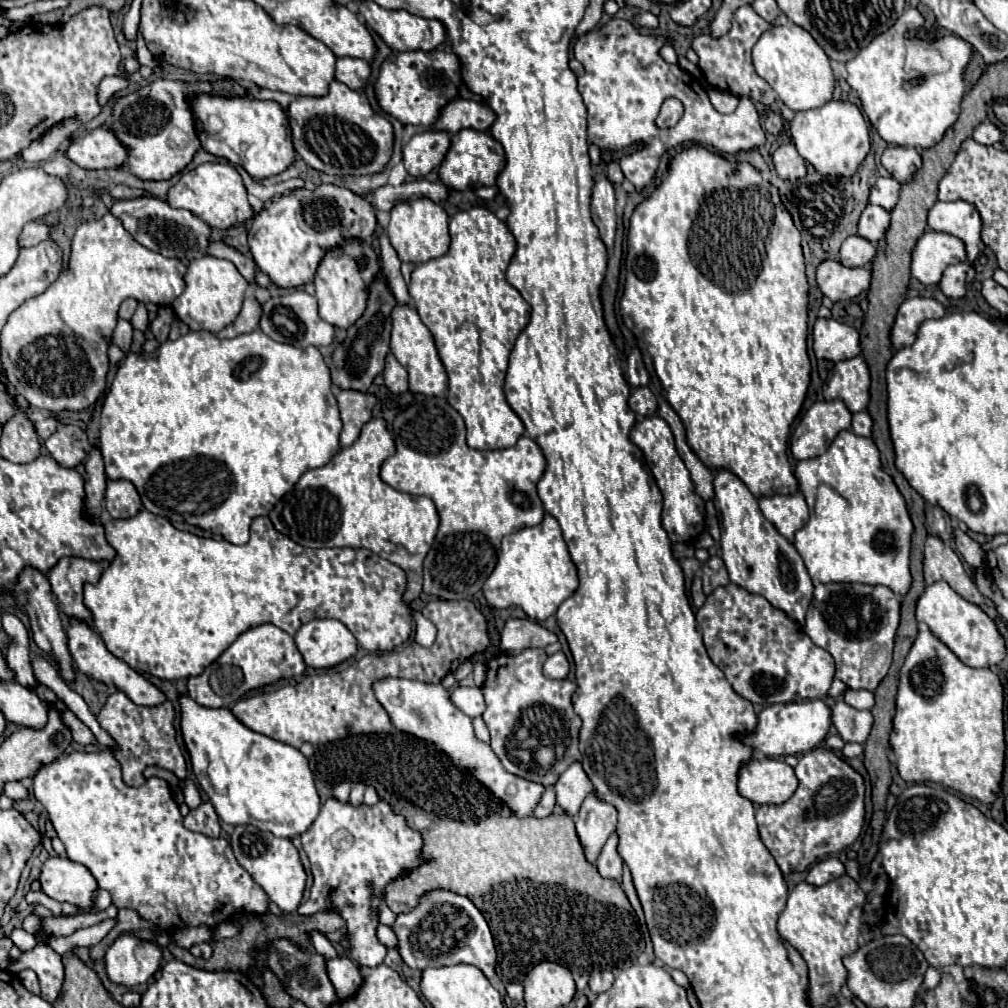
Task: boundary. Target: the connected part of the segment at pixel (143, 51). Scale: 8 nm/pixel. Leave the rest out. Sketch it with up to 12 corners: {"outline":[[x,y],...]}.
{"outline":[[137,37],[135,57],[139,65],[155,67],[157,61],[145,47],[145,41]]}

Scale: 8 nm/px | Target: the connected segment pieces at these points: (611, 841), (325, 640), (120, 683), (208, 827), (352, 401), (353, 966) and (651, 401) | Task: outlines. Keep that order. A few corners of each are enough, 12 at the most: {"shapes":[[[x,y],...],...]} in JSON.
{"shapes":[[[617,835],[607,839],[597,871],[605,879],[621,881],[623,859]],[[337,619],[305,623],[295,643],[313,669],[331,669],[357,653]],[[83,623],[65,631],[77,669],[115,685],[137,705],[165,695],[141,673],[105,649]],[[211,803],[189,811],[185,827],[211,839],[221,837],[221,823]],[[341,391],[341,449],[349,447],[371,419],[373,393]],[[351,957],[327,961],[327,973],[341,999],[361,985]],[[649,387],[631,391],[629,407],[639,417],[657,413]]]}

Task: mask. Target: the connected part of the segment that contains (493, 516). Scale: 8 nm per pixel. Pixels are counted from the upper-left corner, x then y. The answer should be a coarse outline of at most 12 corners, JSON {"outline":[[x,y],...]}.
{"outline":[[445,397],[393,421],[381,479],[441,519],[423,591],[467,599],[545,517],[531,437],[471,449]]}

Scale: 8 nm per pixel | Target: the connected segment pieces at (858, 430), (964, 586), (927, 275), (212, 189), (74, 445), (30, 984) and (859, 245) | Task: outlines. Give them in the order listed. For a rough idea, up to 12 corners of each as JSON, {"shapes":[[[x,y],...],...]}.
{"shapes":[[[867,411],[853,415],[851,431],[871,437],[871,417]],[[935,535],[925,541],[927,585],[945,579],[965,601],[991,605],[959,555]],[[925,231],[913,251],[911,275],[937,285],[947,265],[967,259],[953,235]],[[231,163],[185,171],[167,203],[211,229],[245,227],[255,209]],[[63,425],[45,441],[61,467],[77,467],[93,445],[81,427]],[[25,969],[18,977],[27,990],[40,995],[39,980],[34,971]],[[859,235],[841,245],[839,261],[863,267],[873,261],[877,247]]]}

